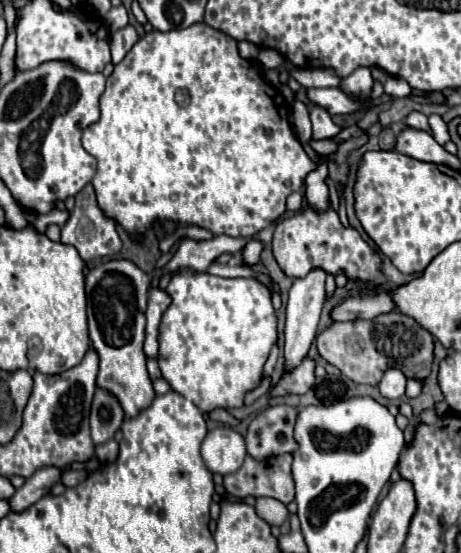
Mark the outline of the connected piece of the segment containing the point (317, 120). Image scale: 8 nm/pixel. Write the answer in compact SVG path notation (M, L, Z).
M311 105L311 123L313 123L313 139L329 139L341 131L333 123L331 115L325 109L319 109L319 105Z

